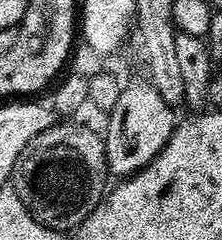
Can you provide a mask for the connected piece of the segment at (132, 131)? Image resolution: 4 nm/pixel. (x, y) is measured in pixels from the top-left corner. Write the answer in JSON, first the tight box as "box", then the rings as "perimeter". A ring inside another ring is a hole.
{"box":[103,82,177,177],"perimeter":[[[148,82],[124,86],[115,107],[107,115],[107,129],[103,131],[106,168],[110,174],[126,177],[137,173],[166,145],[177,126],[174,108],[165,103]]]}

